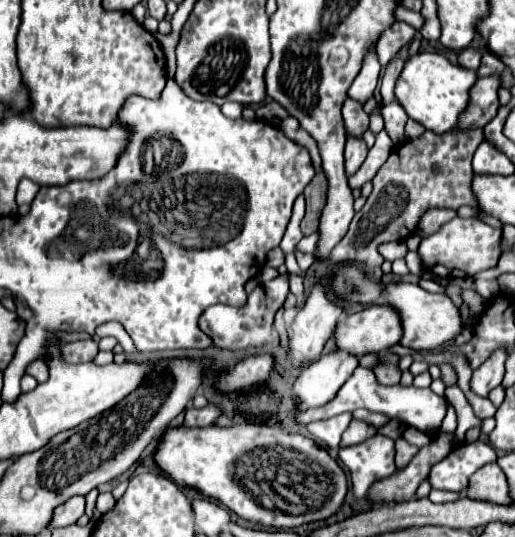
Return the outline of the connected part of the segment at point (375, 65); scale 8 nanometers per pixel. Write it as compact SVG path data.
M371 47L371 51L367 51L367 59L363 59L363 67L361 67L359 75L355 77L353 85L349 87L347 95L361 101L361 103L365 103L365 99L369 99L375 91L379 71L381 71L381 63L377 59L377 49Z

